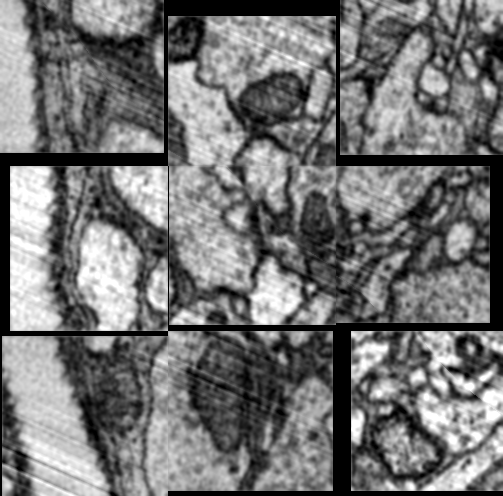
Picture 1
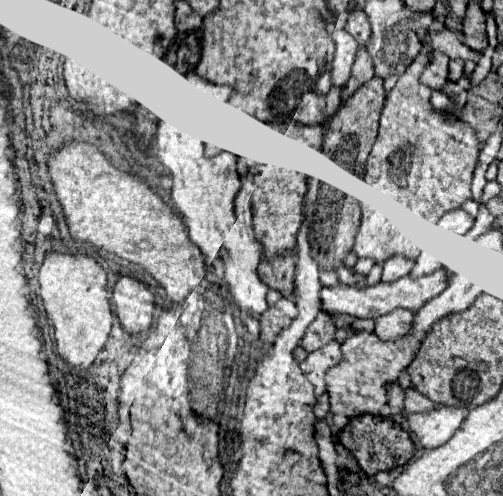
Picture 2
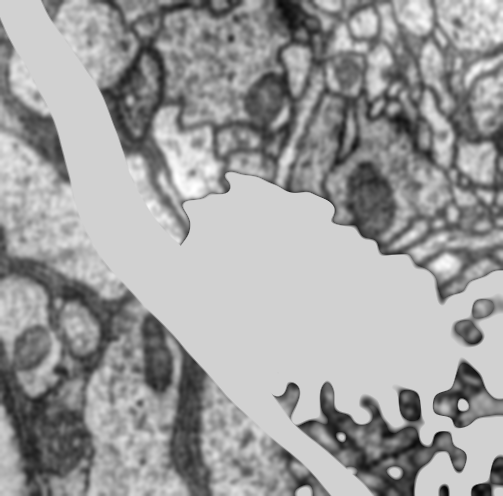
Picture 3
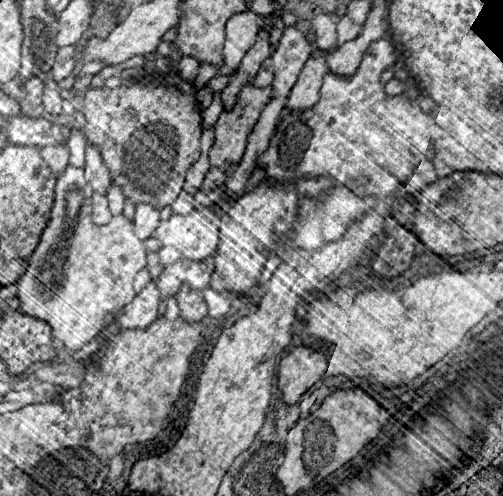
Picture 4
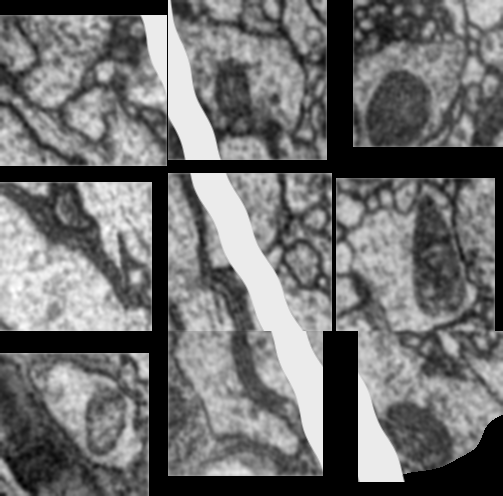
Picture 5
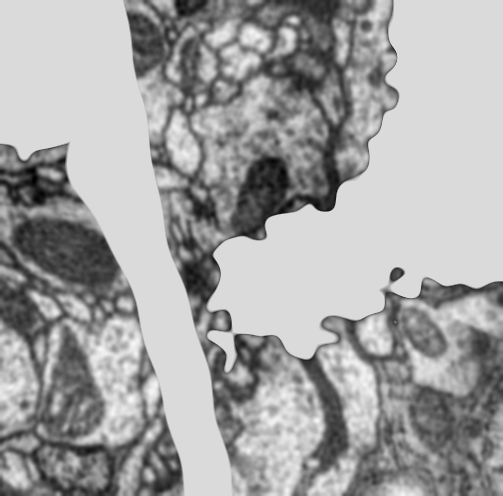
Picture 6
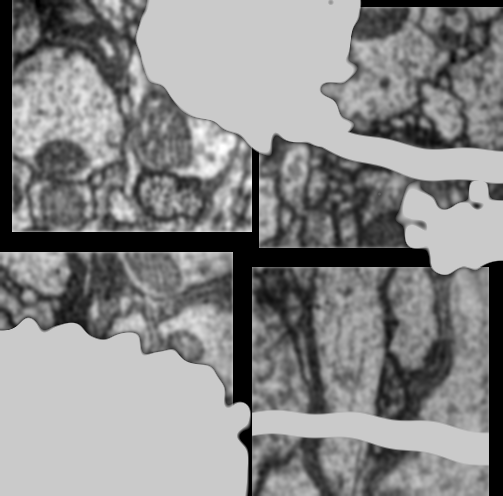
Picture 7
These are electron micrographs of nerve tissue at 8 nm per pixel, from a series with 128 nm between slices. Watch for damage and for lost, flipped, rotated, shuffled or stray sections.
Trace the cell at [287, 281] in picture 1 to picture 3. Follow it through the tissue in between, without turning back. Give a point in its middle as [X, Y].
[194, 170]

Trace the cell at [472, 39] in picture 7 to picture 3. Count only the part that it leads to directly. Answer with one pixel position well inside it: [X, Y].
[320, 146]

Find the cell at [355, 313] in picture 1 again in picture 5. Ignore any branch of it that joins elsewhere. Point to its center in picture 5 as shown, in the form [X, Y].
[341, 294]

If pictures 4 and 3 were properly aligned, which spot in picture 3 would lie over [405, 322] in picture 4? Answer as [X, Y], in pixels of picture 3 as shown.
[25, 205]

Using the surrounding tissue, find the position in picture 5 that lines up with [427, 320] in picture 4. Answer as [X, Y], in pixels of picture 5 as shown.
[26, 253]

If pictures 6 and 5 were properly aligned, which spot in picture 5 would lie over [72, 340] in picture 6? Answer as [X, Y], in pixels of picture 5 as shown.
[422, 230]

